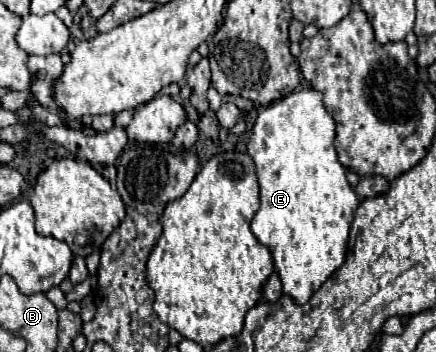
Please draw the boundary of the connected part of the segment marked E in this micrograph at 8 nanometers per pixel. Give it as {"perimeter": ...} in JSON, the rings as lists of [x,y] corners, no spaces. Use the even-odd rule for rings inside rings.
{"perimeter":[[[302,88],[286,96],[282,102],[274,102],[264,110],[258,110],[258,118],[248,140],[248,154],[256,164],[260,182],[260,210],[252,218],[250,228],[252,234],[272,252],[284,294],[292,296],[298,304],[306,304],[308,298],[332,276],[332,272],[344,264],[350,224],[360,204],[356,192],[346,180],[346,168],[338,160],[334,148],[334,118],[328,114],[322,96],[324,94],[318,90]]]}

